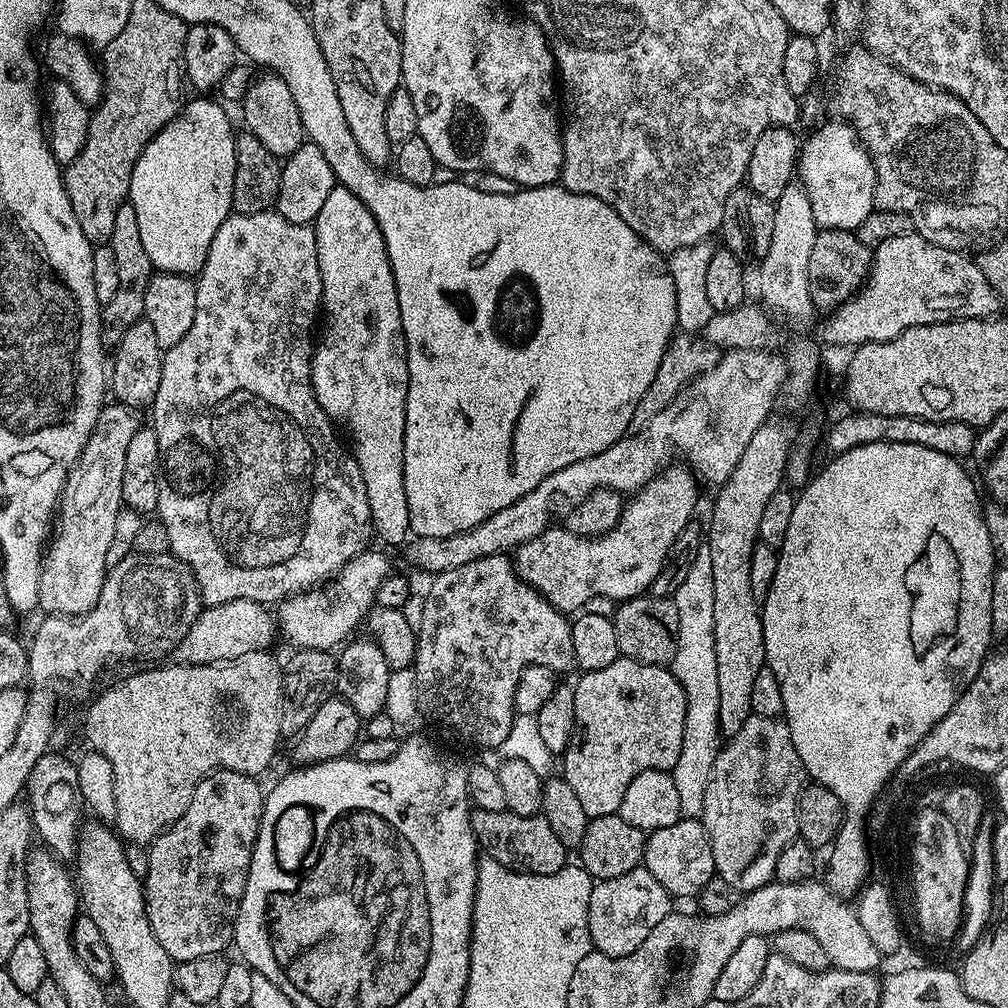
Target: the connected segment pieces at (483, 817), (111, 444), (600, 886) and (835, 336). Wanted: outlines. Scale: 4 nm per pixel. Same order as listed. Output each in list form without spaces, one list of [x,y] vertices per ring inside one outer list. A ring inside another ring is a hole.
[[[477,808],[472,812],[472,833],[476,835],[477,845],[483,851],[485,848],[492,855],[489,857],[495,863],[506,866],[511,871],[528,872],[532,876],[541,878],[547,878],[553,876],[556,872],[565,871],[564,856],[566,856],[566,849],[562,846],[562,842],[558,842],[558,837],[554,835],[554,830],[550,830],[550,822],[546,822],[543,815],[523,816],[507,810],[499,812],[498,810]]]
[[[119,402],[109,403],[98,414],[98,422],[94,426],[94,430],[90,434],[90,438],[86,442],[86,446],[82,450],[82,454],[76,460],[76,465],[72,467],[68,473],[68,481],[64,484],[64,492],[60,496],[58,511],[54,517],[54,531],[51,533],[50,539],[46,545],[44,553],[44,562],[40,565],[40,603],[41,609],[45,613],[54,616],[82,616],[91,610],[98,602],[98,594],[102,594],[102,582],[110,567],[106,562],[106,550],[110,550],[110,538],[114,538],[114,521],[118,519],[121,507],[124,504],[122,498],[122,470],[126,470],[126,446],[130,446],[130,441],[134,439],[134,434],[142,426],[142,420],[139,420],[137,413],[133,409],[126,407]]]
[[[643,866],[618,874],[618,878],[595,881],[588,893],[588,939],[591,947],[610,958],[634,954],[634,950],[650,938],[650,930],[654,930],[654,926],[658,926],[658,922],[662,922],[673,908],[673,897]]]
[[[918,234],[889,238],[874,250],[872,271],[863,288],[831,313],[824,328],[828,344],[873,344],[894,339],[914,326],[945,324],[948,320],[982,320],[992,318],[1001,311],[1000,295],[986,282],[977,261],[960,250],[943,248]]]

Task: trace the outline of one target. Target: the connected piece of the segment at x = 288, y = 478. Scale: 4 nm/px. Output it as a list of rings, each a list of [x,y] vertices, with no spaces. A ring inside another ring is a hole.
[[[275,210],[259,212],[258,214],[242,214],[237,212],[230,214],[218,226],[218,234],[214,234],[214,242],[210,242],[210,254],[204,263],[204,269],[198,273],[196,280],[196,289],[198,290],[198,310],[194,314],[194,326],[190,326],[186,338],[178,342],[178,346],[167,349],[163,353],[164,365],[162,366],[162,382],[158,382],[158,394],[152,399],[150,413],[152,420],[150,426],[158,434],[158,450],[160,451],[160,468],[162,469],[163,479],[158,486],[158,506],[155,515],[166,526],[166,538],[168,547],[173,556],[177,556],[190,570],[196,579],[196,585],[200,588],[200,599],[205,605],[221,604],[230,602],[238,598],[253,600],[259,604],[269,606],[277,602],[288,599],[289,596],[296,595],[297,592],[306,592],[310,588],[323,585],[325,581],[336,575],[347,566],[358,554],[369,551],[371,540],[374,540],[374,529],[372,527],[372,515],[370,514],[370,502],[366,498],[366,486],[362,482],[362,470],[358,470],[356,457],[352,455],[347,447],[340,445],[340,440],[336,437],[337,429],[334,427],[332,419],[322,410],[318,398],[312,389],[312,353],[314,351],[314,332],[312,336],[312,327],[317,327],[318,313],[322,308],[324,291],[322,290],[322,274],[318,270],[318,246],[316,245],[316,229],[312,224],[295,224],[286,222],[280,213]]]

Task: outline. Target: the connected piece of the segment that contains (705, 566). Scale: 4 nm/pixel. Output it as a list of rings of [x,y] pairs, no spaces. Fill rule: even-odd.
[[[702,550],[698,554],[698,558],[692,563],[686,578],[682,581],[682,586],[678,586],[674,593],[674,599],[678,610],[678,642],[670,670],[674,678],[678,678],[686,694],[686,726],[682,734],[682,750],[678,754],[678,762],[670,771],[674,778],[674,786],[678,786],[678,799],[682,806],[681,817],[700,818],[704,814],[706,786],[710,782],[716,753],[722,747],[722,733],[718,722],[718,662],[714,658],[714,570],[710,566],[708,551]]]

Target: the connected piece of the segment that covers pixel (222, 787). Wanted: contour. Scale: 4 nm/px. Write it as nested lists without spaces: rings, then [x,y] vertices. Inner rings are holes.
[[[225,768],[212,772],[197,782],[182,818],[165,828],[147,849],[148,864],[142,872],[144,905],[154,938],[158,938],[162,950],[170,954],[173,962],[214,956],[233,943],[236,915],[246,890],[250,858],[264,809],[266,792],[263,787],[260,789],[260,782],[255,776]]]

